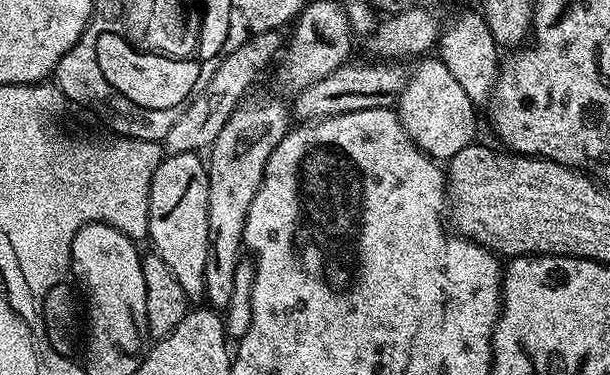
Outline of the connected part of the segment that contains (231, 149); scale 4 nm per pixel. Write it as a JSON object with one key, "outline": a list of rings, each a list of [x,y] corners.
{"outline":[[[253,98],[242,101],[237,111],[223,124],[223,132],[215,136],[207,151],[209,187],[207,188],[207,268],[205,269],[205,298],[213,308],[225,308],[234,291],[234,275],[238,262],[243,258],[245,241],[245,217],[251,208],[251,200],[265,175],[265,165],[277,145],[291,129],[291,110],[281,98]]]}

